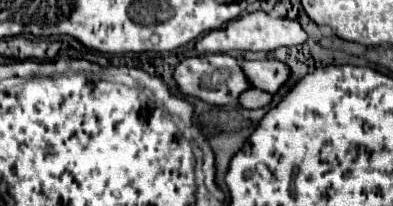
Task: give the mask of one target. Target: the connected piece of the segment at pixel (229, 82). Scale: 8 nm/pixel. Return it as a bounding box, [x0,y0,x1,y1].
[174,54,252,104]

